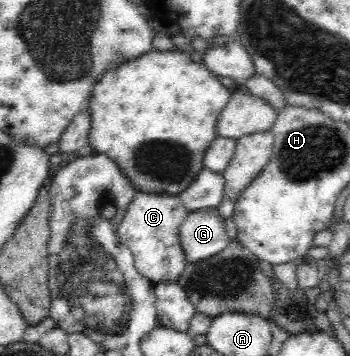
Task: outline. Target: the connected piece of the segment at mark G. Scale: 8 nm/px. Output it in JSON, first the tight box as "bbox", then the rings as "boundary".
{"bbox":[179,208,231,263],"boundary":[[[218,208],[189,212],[179,227],[187,263],[196,263],[220,253],[231,242]]]}

